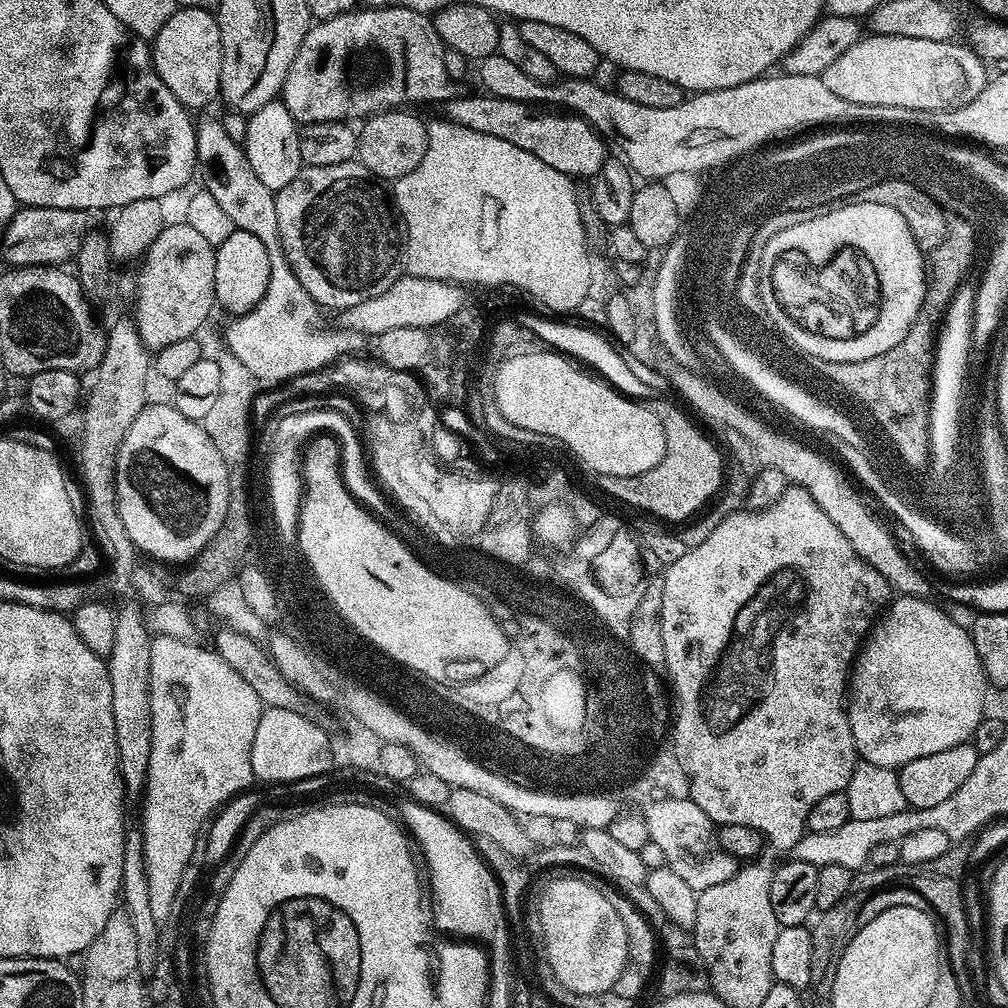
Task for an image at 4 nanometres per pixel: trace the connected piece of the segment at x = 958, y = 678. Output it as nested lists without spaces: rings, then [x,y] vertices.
[[[897,595],[887,605],[886,611],[883,613],[879,623],[871,629],[870,635],[867,637],[866,643],[859,653],[858,667],[851,673],[850,699],[846,704],[848,721],[850,722],[850,730],[854,734],[854,742],[856,743],[856,751],[859,759],[865,764],[899,769],[901,764],[914,762],[914,758],[926,758],[926,754],[938,754],[938,750],[950,750],[950,746],[969,743],[974,730],[978,726],[978,722],[984,719],[986,715],[986,709],[984,709],[986,677],[982,662],[976,656],[974,642],[972,641],[969,629],[963,623],[953,620],[945,609],[943,612],[938,605],[931,604],[930,601],[931,599],[918,596]]]

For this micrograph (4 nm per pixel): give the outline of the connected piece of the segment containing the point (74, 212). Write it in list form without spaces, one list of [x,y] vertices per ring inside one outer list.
[[[21,207],[8,223],[8,264],[12,266],[64,266],[75,257],[90,230],[89,213],[78,208]]]

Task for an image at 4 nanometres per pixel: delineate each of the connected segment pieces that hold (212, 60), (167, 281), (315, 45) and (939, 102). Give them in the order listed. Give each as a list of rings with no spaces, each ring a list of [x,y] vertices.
[[[177,7],[176,13],[151,41],[150,51],[153,69],[166,82],[166,92],[174,94],[185,108],[204,108],[220,96],[222,38],[215,15],[209,9]]]
[[[187,222],[169,223],[142,256],[144,265],[136,276],[134,323],[149,353],[194,336],[198,326],[217,307],[214,290],[216,248]]]
[[[397,6],[397,8],[364,8],[343,12],[337,16],[331,16],[328,20],[321,20],[313,23],[313,28],[309,32],[303,33],[298,54],[294,54],[294,62],[290,62],[290,70],[286,74],[286,82],[282,89],[282,103],[290,110],[290,114],[296,119],[297,125],[313,124],[314,122],[334,122],[343,120],[345,122],[356,122],[361,118],[367,118],[375,113],[385,110],[396,110],[401,106],[412,106],[408,104],[424,104],[427,100],[437,100],[443,102],[453,100],[456,96],[461,95],[462,88],[457,81],[446,74],[446,62],[444,61],[445,46],[438,38],[438,30],[432,25],[432,16],[416,12],[412,8]]]
[[[865,35],[846,54],[834,58],[826,66],[823,79],[826,86],[846,98],[846,102],[858,102],[870,106],[902,106],[923,112],[943,112],[950,108],[961,108],[966,102],[978,98],[986,83],[984,76],[985,61],[979,60],[971,48],[963,43],[947,40],[927,40],[926,38],[898,38],[897,36]]]

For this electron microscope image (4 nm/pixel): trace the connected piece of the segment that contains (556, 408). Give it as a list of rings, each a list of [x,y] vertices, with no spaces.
[[[553,350],[543,358],[511,360],[500,372],[498,386],[503,419],[511,426],[560,439],[567,451],[596,476],[637,476],[658,466],[664,457],[666,438],[655,412],[583,371],[588,373]]]

